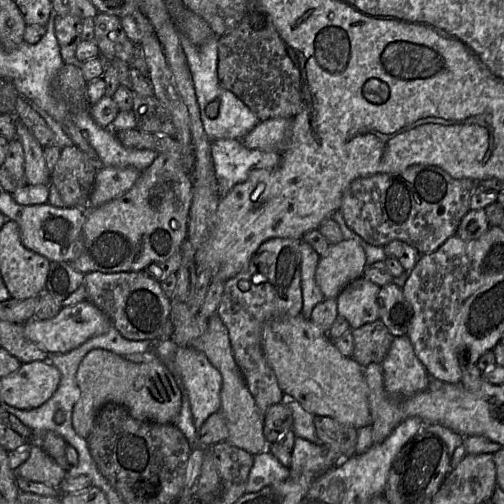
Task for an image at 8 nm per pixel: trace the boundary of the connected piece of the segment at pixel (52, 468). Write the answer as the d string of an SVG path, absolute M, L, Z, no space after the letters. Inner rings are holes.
M30 446L29 458L14 469L17 476L58 488L65 479L62 469L40 446Z

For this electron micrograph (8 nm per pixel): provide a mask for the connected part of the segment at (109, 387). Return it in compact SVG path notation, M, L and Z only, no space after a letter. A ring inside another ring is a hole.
M104 349L89 351L76 374L80 397L73 408L75 432L87 439L98 411L107 403L123 405L138 420L159 424L175 424L182 406L182 392L174 375L157 356L150 362L135 363Z

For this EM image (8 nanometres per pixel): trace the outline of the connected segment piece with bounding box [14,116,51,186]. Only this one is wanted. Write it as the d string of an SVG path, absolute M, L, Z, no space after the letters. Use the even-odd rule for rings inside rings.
M17 116L14 117L17 138L24 151L24 173L27 184L49 186L50 173L44 159L43 147Z

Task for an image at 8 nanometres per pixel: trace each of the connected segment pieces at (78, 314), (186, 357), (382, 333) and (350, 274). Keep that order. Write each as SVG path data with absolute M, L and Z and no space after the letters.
M88 299L75 305L62 307L59 313L50 319L33 318L24 324L24 334L28 340L42 347L50 355L64 354L78 347L93 336L106 333L113 326L110 319Z
M179 347L175 355L176 372L188 395L194 425L198 432L221 406L222 375L203 352Z
M380 320L351 329L353 337L353 358L362 367L371 363L381 364L387 355L394 336Z
M343 239L320 257L315 281L325 299L336 299L345 286L362 277L366 266L363 247L355 240Z

